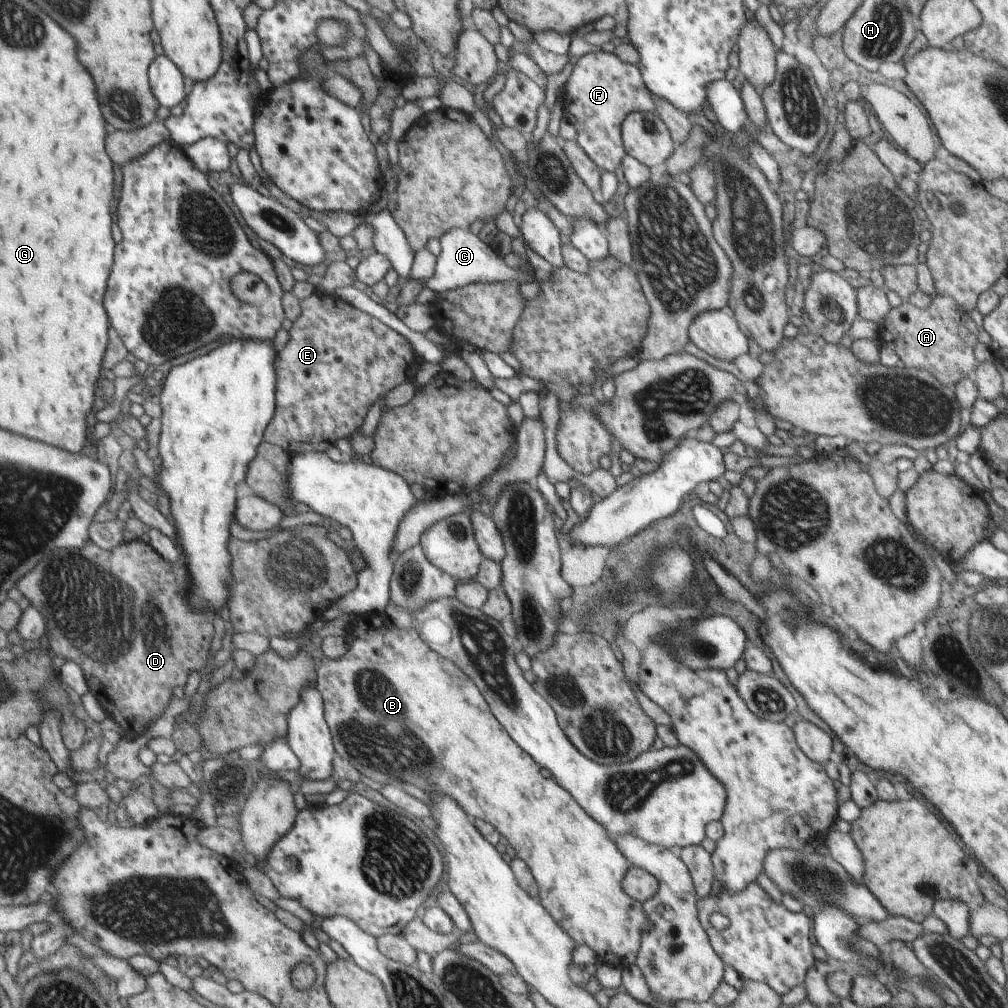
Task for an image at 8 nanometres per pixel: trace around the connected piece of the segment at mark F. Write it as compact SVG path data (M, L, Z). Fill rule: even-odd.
M587 52L572 65L571 73L563 87L563 116L573 125L577 135L576 142L594 161L595 166L607 172L614 171L620 166L621 157L626 154L620 137L620 124L624 116L631 111L654 112L654 104L642 81L639 69L635 65L622 63L613 53Z

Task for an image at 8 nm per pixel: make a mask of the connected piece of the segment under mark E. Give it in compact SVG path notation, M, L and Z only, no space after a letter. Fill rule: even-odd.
M317 291L313 292L306 299L301 300L301 315L293 322L292 328L289 331L290 338L283 350L279 351L276 356L276 373L278 374L278 385L276 388L277 409L274 419L268 426L265 440L275 443L277 446L282 446L291 456L296 452L331 450L331 446L335 446L337 440L341 440L341 438L348 439L351 433L362 424L363 416L365 416L369 404L377 396L381 396L383 392L388 392L402 382L411 381L418 368L417 355L403 335L400 335L398 331L391 330L391 327L388 327L386 323L382 323L373 315L359 310L358 307L351 306L347 300L348 297L341 298L339 294L334 292L321 294Z

